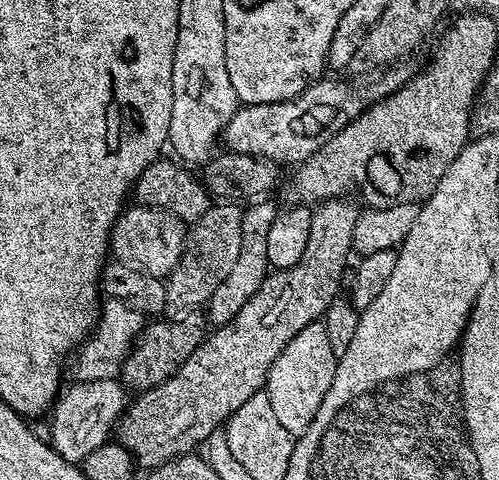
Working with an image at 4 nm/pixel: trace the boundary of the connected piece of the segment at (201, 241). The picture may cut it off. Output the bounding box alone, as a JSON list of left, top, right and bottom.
[165,203,243,314]

